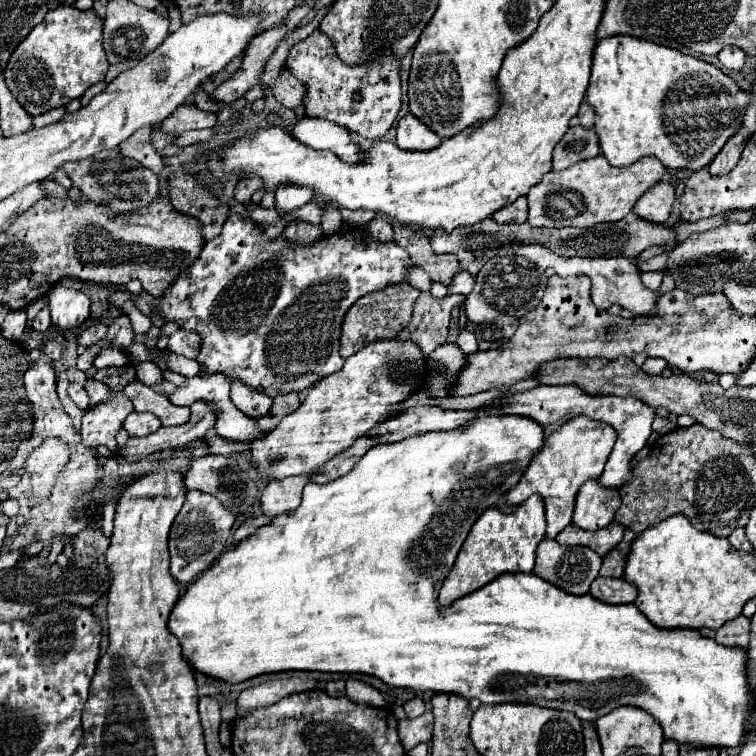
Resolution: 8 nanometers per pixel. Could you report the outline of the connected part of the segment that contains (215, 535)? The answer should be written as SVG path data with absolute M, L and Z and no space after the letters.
M194 489L186 491L186 503L182 511L176 515L174 525L170 529L170 549L172 549L170 573L178 583L182 585L190 583L218 559L218 555L224 551L234 519L236 515L230 509L226 509L214 495L206 495Z

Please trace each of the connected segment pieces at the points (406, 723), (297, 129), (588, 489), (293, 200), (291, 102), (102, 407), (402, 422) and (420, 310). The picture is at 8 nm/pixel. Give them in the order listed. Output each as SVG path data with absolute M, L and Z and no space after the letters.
M426 711L424 715L420 715L416 719L400 721L398 723L398 737L400 737L404 749L410 751L418 743L428 743L432 737L432 725L434 725L432 711Z
M304 117L294 125L294 137L300 143L318 151L332 151L346 163L358 163L364 157L364 149L352 139L350 131L326 119Z
M596 479L586 481L576 495L572 525L584 531L598 531L608 527L620 503L618 489L602 489Z
M278 185L276 189L276 209L278 211L292 211L300 205L312 201L314 191L302 185Z
M286 69L280 71L278 79L270 85L270 89L276 101L280 101L284 107L290 107L290 109L302 105L302 99L306 95L304 85L298 79L294 79Z
M122 391L112 393L108 401L90 407L82 417L82 443L92 449L104 445L110 451L116 451L116 433L122 427L126 415L132 411L132 401Z
M414 405L402 415L378 423L364 435L378 439L378 443L396 443L406 437L428 433L428 431L450 431L462 427L474 417L478 417L478 409L452 411L436 405Z
M422 293L414 305L410 323L402 329L398 339L418 343L426 355L430 355L440 345L448 341L448 327L454 305L460 305L460 297L448 295L444 299L434 299L430 293Z

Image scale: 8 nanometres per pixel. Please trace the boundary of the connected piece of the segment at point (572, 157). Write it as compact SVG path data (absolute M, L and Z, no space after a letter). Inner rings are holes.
M582 125L570 127L566 131L566 135L562 137L560 145L554 149L552 167L554 167L554 171L562 171L562 169L574 165L576 161L598 157L598 153L600 153L600 141L598 141L594 127L590 127L590 129L584 129Z

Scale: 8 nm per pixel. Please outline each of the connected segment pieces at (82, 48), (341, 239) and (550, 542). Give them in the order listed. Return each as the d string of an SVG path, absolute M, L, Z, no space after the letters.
M62 5L46 13L42 25L34 27L26 41L14 49L4 79L14 99L28 115L36 117L82 97L90 85L106 77L106 71L108 61L102 49L102 21L94 11L82 13L74 7Z
M230 215L222 227L222 233L210 241L204 243L200 257L192 263L192 269L186 267L182 273L178 273L178 277L172 281L172 285L164 291L164 295L160 297L158 303L158 311L162 321L176 321L180 325L180 329L186 331L194 331L200 335L200 353L196 357L196 361L200 363L200 377L210 377L216 373L222 373L230 379L238 379L248 387L254 387L260 393L266 393L268 397L276 397L280 393L300 393L304 389L310 389L314 383L318 383L322 377L332 375L334 371L342 369L344 359L340 357L340 331L342 331L342 321L344 315L348 313L348 309L364 295L372 293L372 291L380 291L386 289L390 285L398 285L398 283L406 283L406 273L414 267L410 255L398 247L394 241L390 243L380 243L376 237L372 237L370 233L364 231L364 227L360 225L350 225L350 223L342 223L340 229L334 235L326 235L322 239L318 239L312 245L300 245L296 241L288 241L284 235L276 237L276 239L268 239L264 233L264 227L258 225L256 221L248 219L248 217L240 217L240 215Z
M544 539L538 545L538 551L536 551L536 567L534 567L532 573L538 575L538 577L542 577L544 581L556 585L558 589L564 589L566 593L586 595L590 591L592 581L598 577L600 567L602 567L602 557L598 553L594 553L592 549L558 545L558 541L554 541L554 539Z

